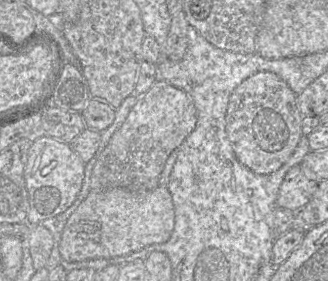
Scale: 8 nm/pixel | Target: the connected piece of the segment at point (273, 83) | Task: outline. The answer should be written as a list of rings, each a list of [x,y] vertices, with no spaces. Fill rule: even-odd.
[[[258,72],[232,91],[225,129],[237,160],[256,174],[269,175],[279,170],[293,154],[303,135],[303,117],[297,105],[297,94],[286,82],[275,73]]]

